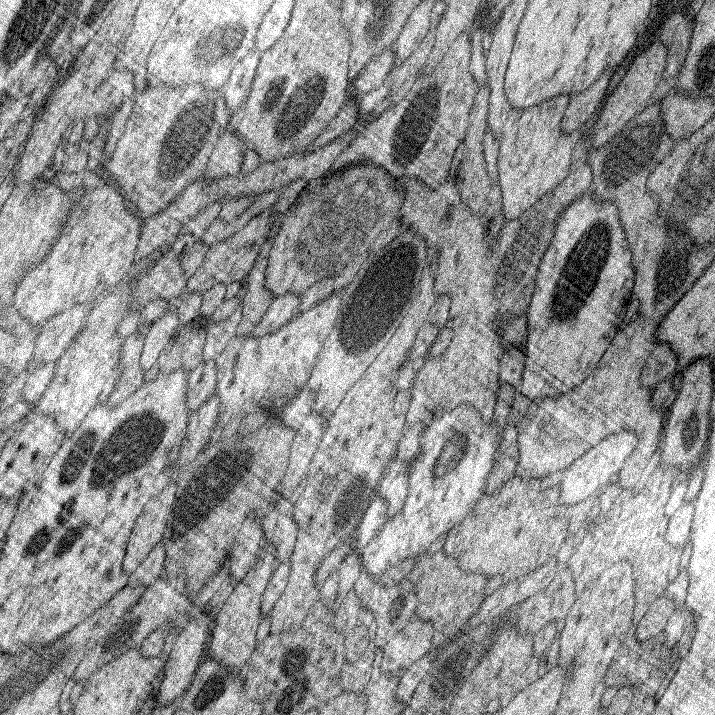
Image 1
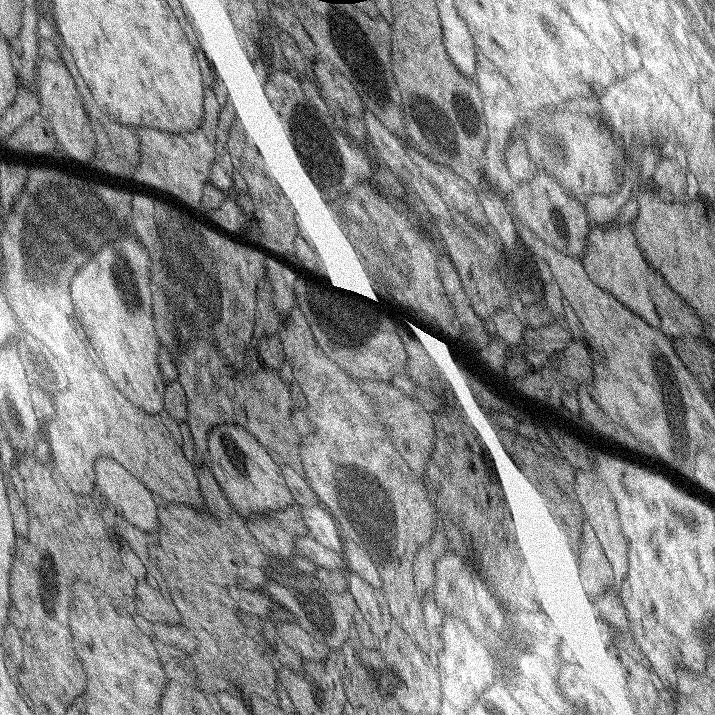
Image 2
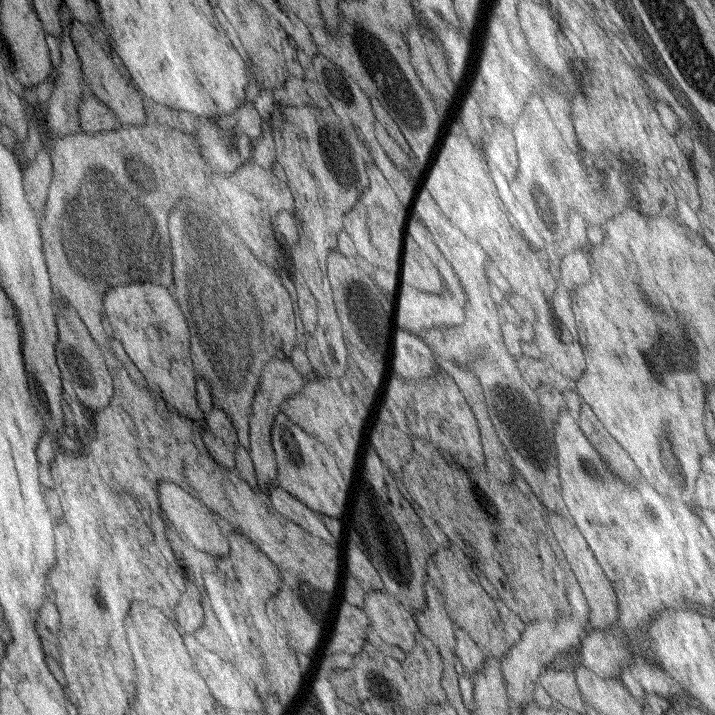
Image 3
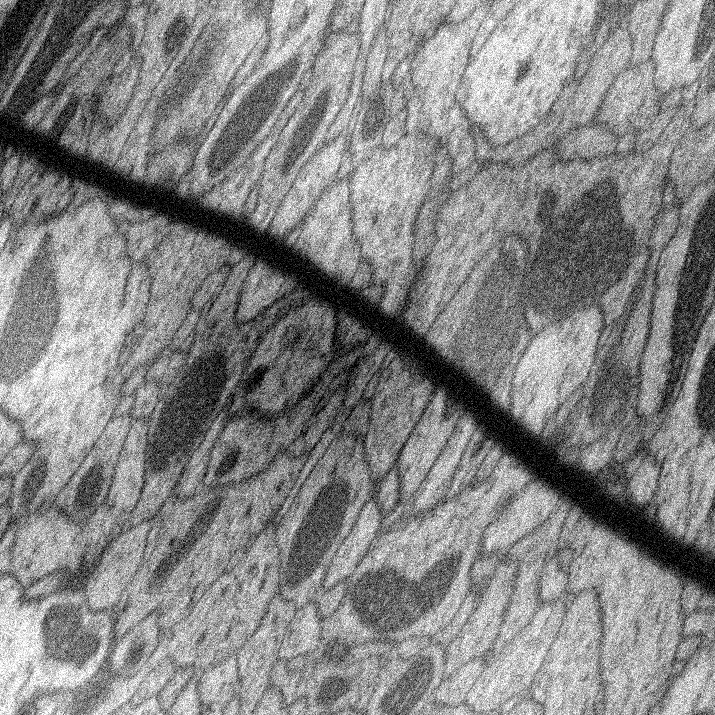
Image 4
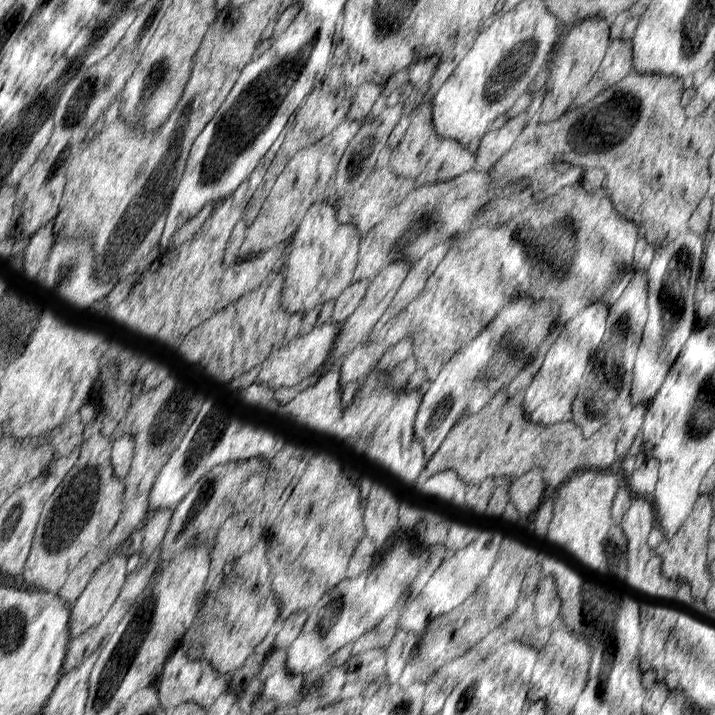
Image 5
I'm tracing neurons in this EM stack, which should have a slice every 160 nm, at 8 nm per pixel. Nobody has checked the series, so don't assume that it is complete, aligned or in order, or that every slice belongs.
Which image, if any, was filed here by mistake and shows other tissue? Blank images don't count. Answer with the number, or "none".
none

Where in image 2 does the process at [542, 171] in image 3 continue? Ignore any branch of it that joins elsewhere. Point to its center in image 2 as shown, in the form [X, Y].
[561, 222]

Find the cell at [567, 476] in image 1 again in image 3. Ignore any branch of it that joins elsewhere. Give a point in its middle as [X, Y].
[193, 519]

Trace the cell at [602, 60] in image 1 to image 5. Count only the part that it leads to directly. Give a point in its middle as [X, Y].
[502, 62]

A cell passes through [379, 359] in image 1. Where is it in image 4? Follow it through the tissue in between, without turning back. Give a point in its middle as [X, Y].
[322, 512]

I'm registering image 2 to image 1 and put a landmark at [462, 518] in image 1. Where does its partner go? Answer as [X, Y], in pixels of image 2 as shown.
[228, 522]

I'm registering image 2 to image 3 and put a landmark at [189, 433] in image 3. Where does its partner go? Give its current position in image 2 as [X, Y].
[151, 434]

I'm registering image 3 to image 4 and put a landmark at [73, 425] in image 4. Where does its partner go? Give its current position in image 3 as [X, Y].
[646, 438]

